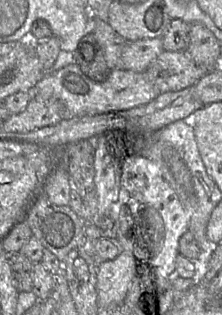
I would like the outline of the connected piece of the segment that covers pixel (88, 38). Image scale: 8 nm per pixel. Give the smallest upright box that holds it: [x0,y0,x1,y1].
[74,31,111,82]

